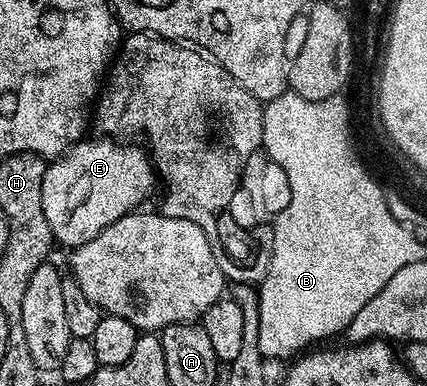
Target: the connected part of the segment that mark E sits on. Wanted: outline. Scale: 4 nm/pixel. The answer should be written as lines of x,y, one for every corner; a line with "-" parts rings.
108,136
95,137
96,138
92,139
89,137
87,140
75,142
73,146
69,146
59,158
51,159
51,161
48,162
46,172
42,176
42,212
46,216
46,220
50,220
50,232
52,233
53,239
55,239
59,245
61,242
62,245
68,246
67,248
75,248
82,244
86,244
90,240
94,240
98,236
98,232
105,230
111,222
118,220
122,216
133,213
137,208
143,207
140,205
151,196
152,189
154,189
155,186
157,189
158,186
158,175
153,167
152,159
143,149
140,149
140,151
135,150
132,146
123,146
123,144
120,143
123,141
113,140

